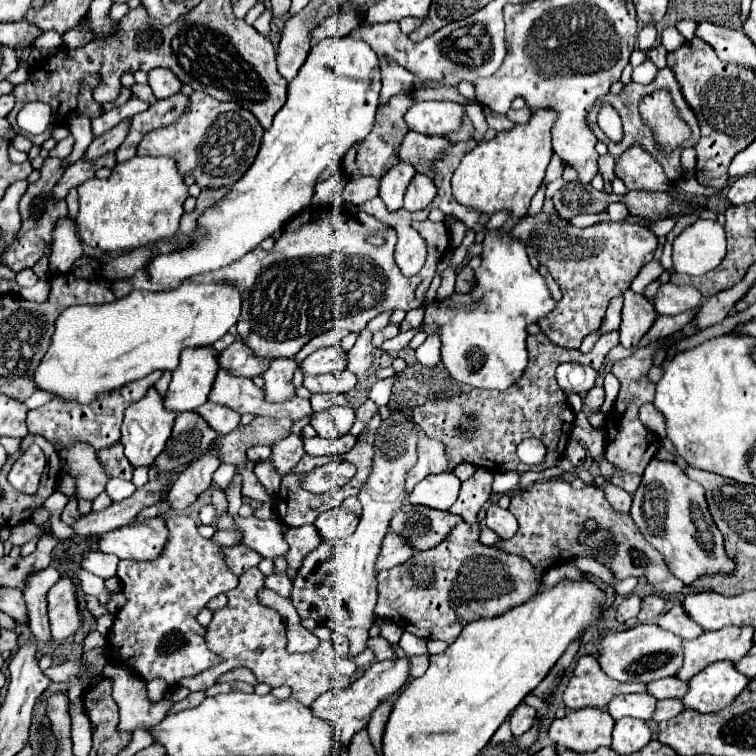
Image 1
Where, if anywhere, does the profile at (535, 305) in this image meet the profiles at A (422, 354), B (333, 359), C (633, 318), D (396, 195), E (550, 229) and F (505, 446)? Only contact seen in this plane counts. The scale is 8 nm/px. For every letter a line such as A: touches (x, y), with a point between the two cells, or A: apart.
A: touches (440, 344)
B: apart
C: apart
D: apart
E: touches (522, 241)
F: touches (519, 379)

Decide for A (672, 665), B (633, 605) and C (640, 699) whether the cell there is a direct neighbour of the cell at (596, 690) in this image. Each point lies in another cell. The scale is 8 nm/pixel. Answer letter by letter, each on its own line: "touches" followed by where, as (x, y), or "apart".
A: touches (614, 678)
B: apart
C: touches (624, 694)

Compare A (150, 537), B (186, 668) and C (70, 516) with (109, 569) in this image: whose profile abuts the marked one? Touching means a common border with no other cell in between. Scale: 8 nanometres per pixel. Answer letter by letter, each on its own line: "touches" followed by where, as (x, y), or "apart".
A: touches (109, 553)
B: touches (116, 567)
C: apart

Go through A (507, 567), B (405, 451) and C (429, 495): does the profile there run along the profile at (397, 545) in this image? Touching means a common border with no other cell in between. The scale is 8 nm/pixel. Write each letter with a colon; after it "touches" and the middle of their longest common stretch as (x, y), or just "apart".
A: touches (397, 565)
B: touches (378, 552)
C: apart

